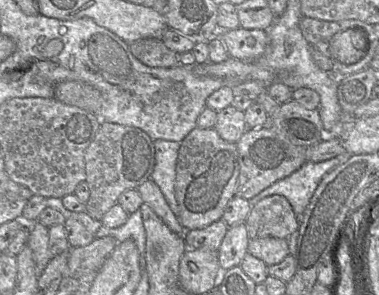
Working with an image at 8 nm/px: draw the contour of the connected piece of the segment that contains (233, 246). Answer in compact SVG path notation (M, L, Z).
M245 222L228 227L218 249L221 271L239 266L248 253L249 236Z

